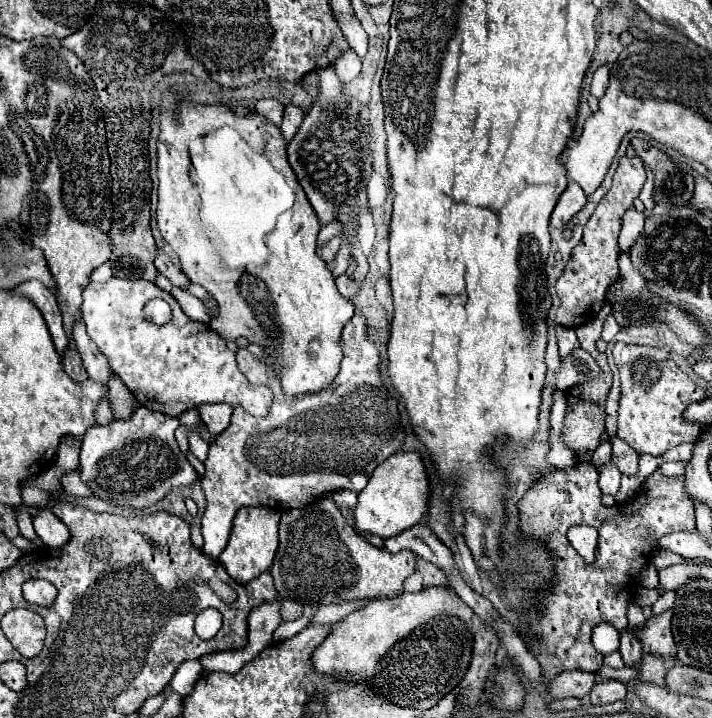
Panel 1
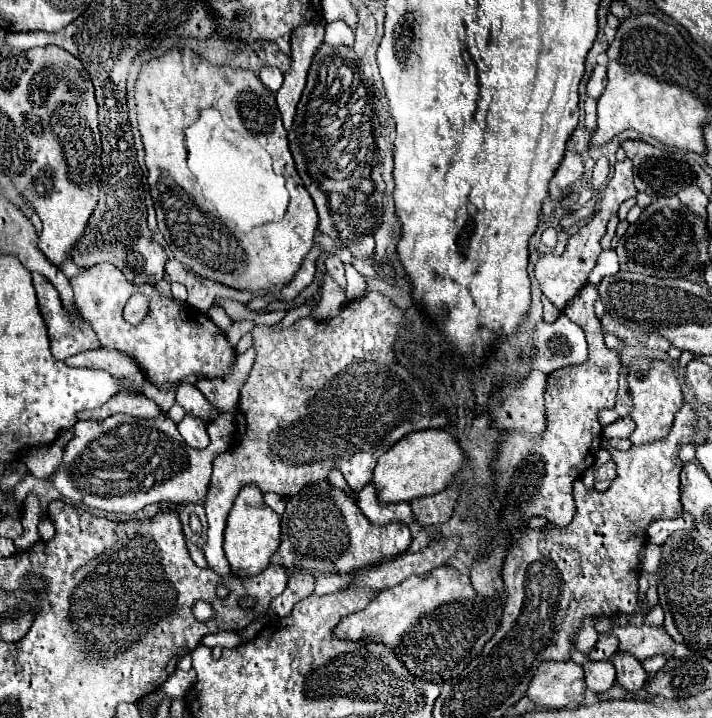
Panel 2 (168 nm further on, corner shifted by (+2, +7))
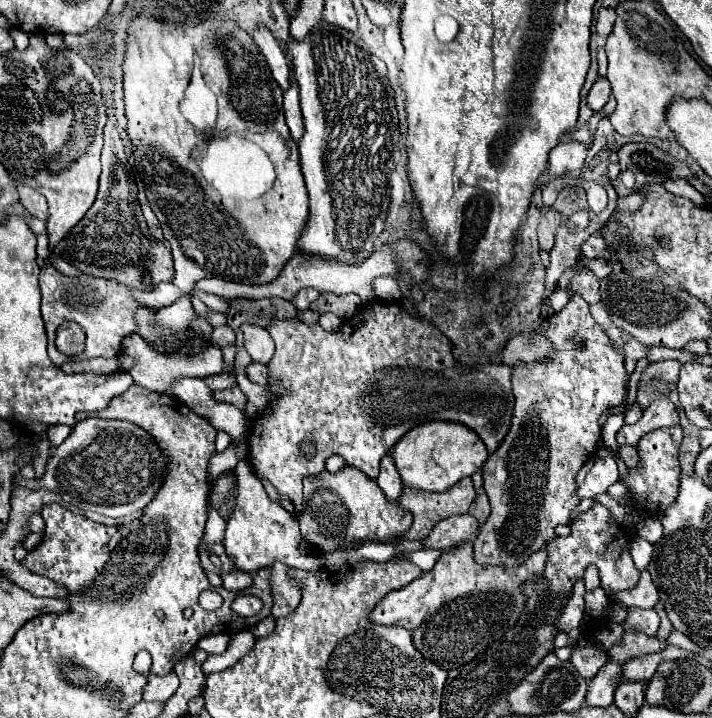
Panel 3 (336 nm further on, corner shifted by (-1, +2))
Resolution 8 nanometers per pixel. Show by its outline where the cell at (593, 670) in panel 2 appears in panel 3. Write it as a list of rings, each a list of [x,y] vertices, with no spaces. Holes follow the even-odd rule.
[[[575,645],[569,661],[581,677],[593,679],[593,675],[597,675],[597,671],[607,663],[607,659],[607,653],[595,645]]]

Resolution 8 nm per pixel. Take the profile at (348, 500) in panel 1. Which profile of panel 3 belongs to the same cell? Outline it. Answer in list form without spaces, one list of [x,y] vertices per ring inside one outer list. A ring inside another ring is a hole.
[[[387,453],[385,459],[381,459],[381,471],[379,471],[377,483],[379,483],[379,487],[383,489],[383,493],[387,495],[389,501],[399,501],[403,485],[401,485],[401,477],[397,473],[397,467],[393,465],[391,453]]]

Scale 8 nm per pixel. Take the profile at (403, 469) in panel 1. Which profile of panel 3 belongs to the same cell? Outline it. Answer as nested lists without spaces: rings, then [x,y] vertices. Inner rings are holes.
[[[429,421],[417,425],[405,433],[405,437],[393,447],[393,459],[397,469],[401,469],[403,485],[425,489],[425,491],[447,491],[463,477],[473,475],[483,467],[489,453],[481,437],[467,425],[455,421]]]

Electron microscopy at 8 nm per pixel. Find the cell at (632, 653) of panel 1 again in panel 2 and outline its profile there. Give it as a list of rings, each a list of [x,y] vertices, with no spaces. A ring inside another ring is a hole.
[[[616,652],[612,658],[616,668],[616,682],[626,690],[640,690],[646,680],[646,672],[642,664],[630,652]]]

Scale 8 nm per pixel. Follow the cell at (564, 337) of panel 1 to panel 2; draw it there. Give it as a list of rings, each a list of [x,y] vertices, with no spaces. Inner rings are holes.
[[[542,296],[543,304],[543,316],[544,320],[548,323],[553,323],[557,320],[558,316],[561,314],[561,311],[558,310],[546,297]]]

